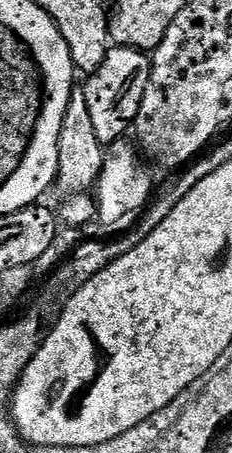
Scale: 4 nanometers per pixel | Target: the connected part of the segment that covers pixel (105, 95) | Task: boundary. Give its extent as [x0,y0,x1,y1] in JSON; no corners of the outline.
[83,46,150,147]

